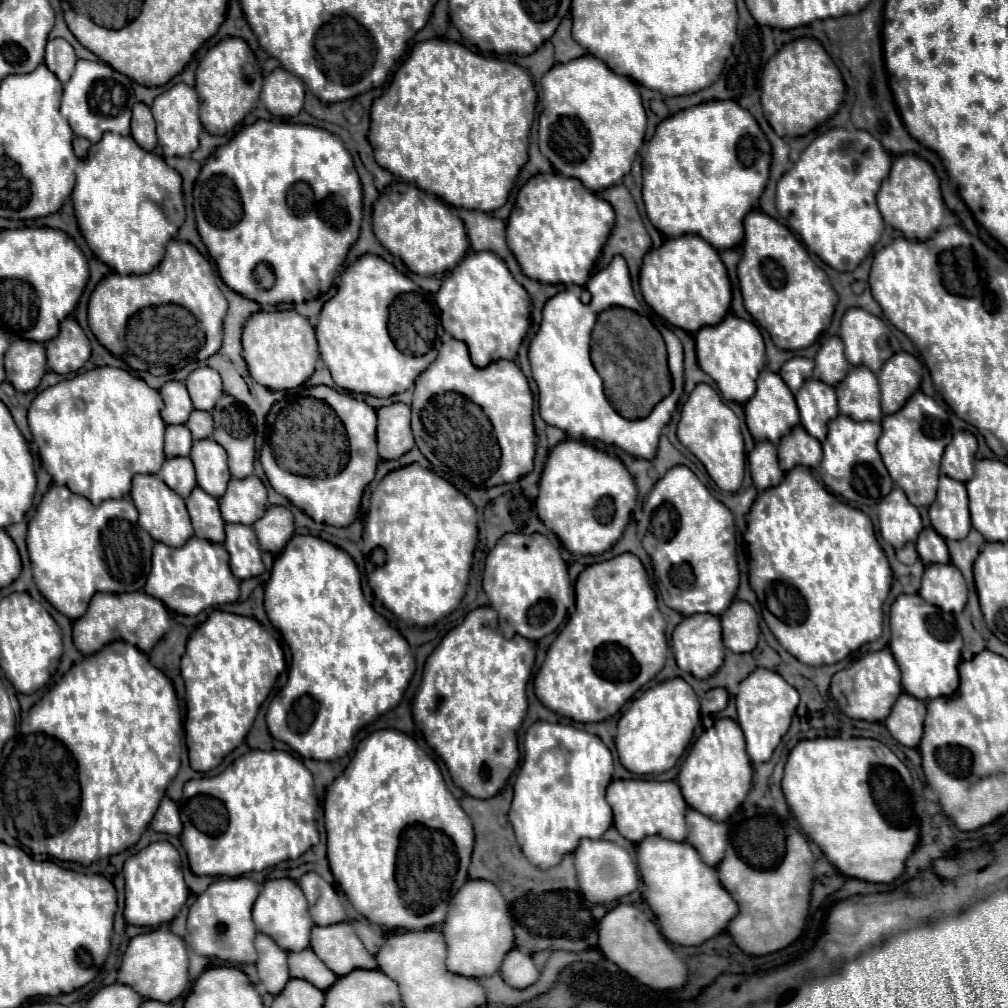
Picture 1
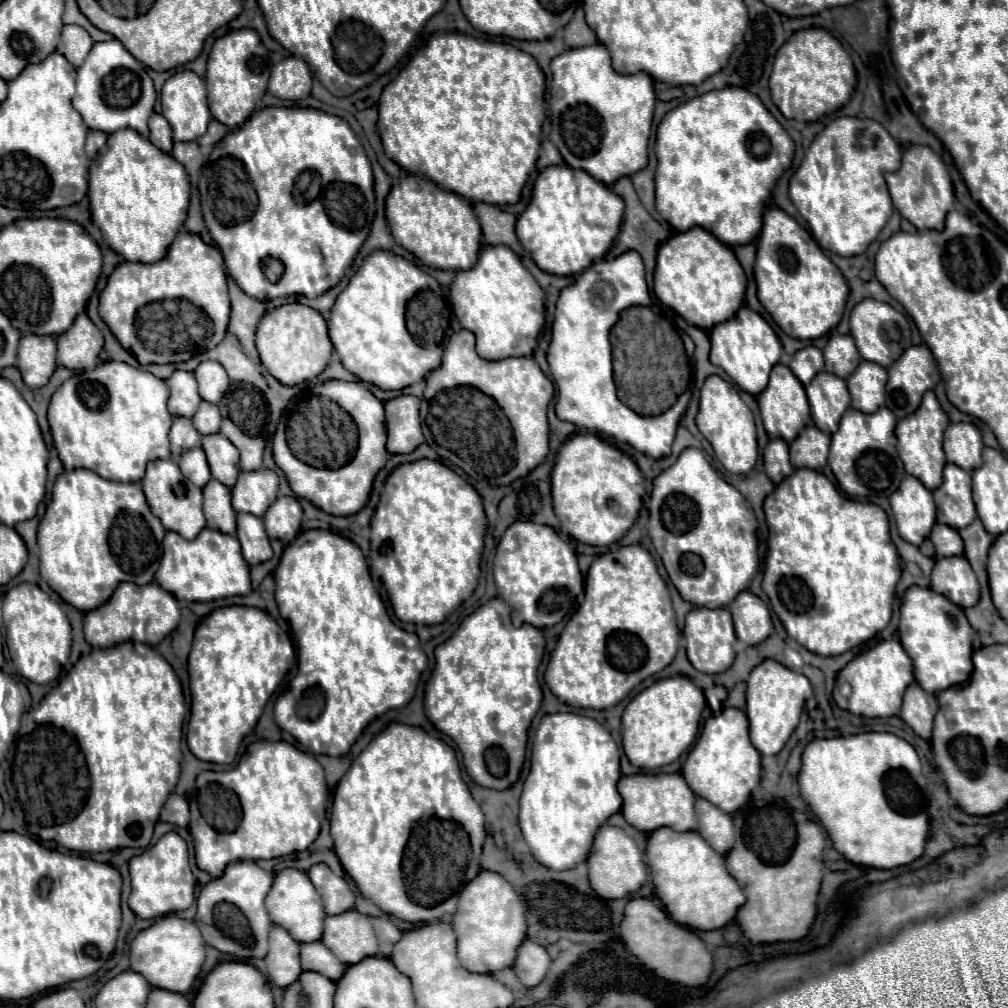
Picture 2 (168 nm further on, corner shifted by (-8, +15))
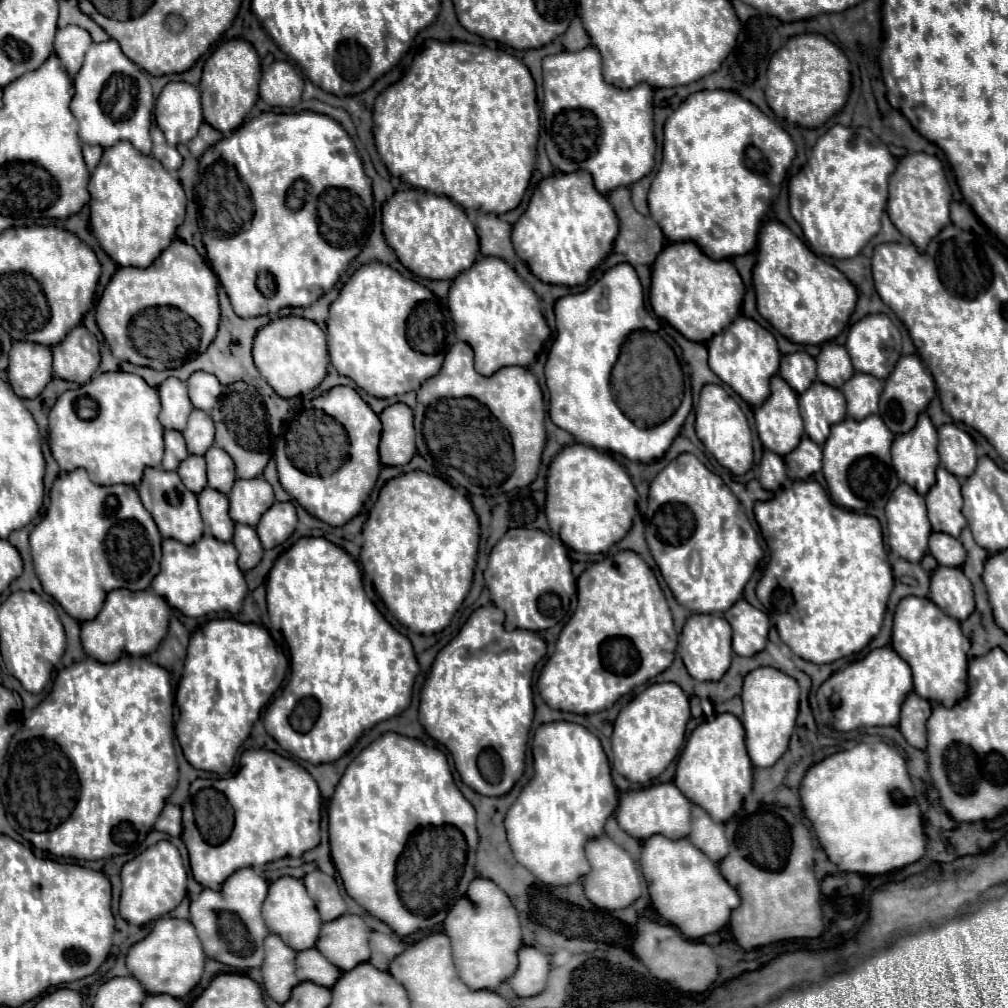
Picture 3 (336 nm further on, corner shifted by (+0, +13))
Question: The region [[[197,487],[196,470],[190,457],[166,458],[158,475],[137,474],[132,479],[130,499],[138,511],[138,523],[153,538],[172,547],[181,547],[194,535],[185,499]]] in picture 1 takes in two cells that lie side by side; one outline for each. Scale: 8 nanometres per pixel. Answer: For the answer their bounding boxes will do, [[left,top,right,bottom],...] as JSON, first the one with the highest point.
[[158,457,197,499],[129,475,194,547]]

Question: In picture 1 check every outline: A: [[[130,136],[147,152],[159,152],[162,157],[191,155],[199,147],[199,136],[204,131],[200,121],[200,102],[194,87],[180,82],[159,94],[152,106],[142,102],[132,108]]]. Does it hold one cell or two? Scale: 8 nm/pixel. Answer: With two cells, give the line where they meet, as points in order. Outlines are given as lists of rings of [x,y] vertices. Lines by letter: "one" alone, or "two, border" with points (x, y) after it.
A: two, border (150, 106), (149, 109), (155, 123), (158, 149)

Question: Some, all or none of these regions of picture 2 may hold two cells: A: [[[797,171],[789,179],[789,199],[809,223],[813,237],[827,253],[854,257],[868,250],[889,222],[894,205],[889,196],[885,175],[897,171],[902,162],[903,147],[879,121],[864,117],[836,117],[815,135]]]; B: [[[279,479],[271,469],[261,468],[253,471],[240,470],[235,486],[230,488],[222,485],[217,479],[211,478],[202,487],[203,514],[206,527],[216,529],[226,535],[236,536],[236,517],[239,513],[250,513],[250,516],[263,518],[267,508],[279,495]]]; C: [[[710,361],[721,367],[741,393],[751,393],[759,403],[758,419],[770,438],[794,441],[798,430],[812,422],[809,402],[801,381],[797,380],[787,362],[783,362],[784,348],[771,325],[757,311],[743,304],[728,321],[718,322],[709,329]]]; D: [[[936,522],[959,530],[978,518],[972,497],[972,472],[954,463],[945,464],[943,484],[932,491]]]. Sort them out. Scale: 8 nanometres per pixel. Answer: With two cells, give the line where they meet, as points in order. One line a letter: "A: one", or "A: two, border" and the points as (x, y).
A: one
B: two, border (231, 488), (231, 506), (238, 513)
C: two, border (781, 361), (778, 361), (769, 370), (767, 384), (753, 397)
D: one

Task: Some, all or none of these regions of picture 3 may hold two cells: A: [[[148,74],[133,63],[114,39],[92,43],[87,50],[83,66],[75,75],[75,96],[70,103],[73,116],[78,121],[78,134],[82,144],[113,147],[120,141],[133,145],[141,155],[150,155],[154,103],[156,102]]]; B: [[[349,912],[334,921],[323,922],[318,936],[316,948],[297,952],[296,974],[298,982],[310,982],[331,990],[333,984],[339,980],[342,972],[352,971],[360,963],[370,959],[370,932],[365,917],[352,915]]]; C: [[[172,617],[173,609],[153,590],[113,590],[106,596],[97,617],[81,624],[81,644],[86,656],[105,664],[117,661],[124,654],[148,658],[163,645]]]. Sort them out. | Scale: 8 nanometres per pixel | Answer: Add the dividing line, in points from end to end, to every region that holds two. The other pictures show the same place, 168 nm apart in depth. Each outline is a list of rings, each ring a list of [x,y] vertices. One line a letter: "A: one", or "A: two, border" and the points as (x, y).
A: one
B: two, border (315, 948), (329, 961), (342, 971)
C: one

